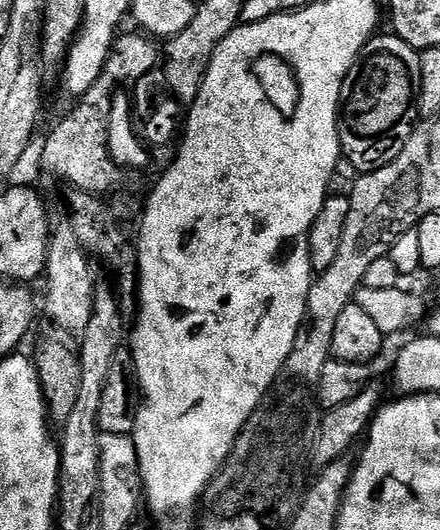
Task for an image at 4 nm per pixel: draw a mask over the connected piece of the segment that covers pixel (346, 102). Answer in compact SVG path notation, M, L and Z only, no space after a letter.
M375 34L371 36L369 42L362 47L358 55L358 61L348 70L348 74L342 83L342 93L338 99L338 137L342 143L342 155L355 168L355 173L365 174L367 172L375 172L384 166L388 166L388 162L392 162L396 158L396 154L400 154L400 150L404 150L404 146L408 142L408 138L414 133L416 125L419 123L418 114L418 95L420 94L420 52L419 49L408 46L408 42L404 42L398 36L393 34Z

